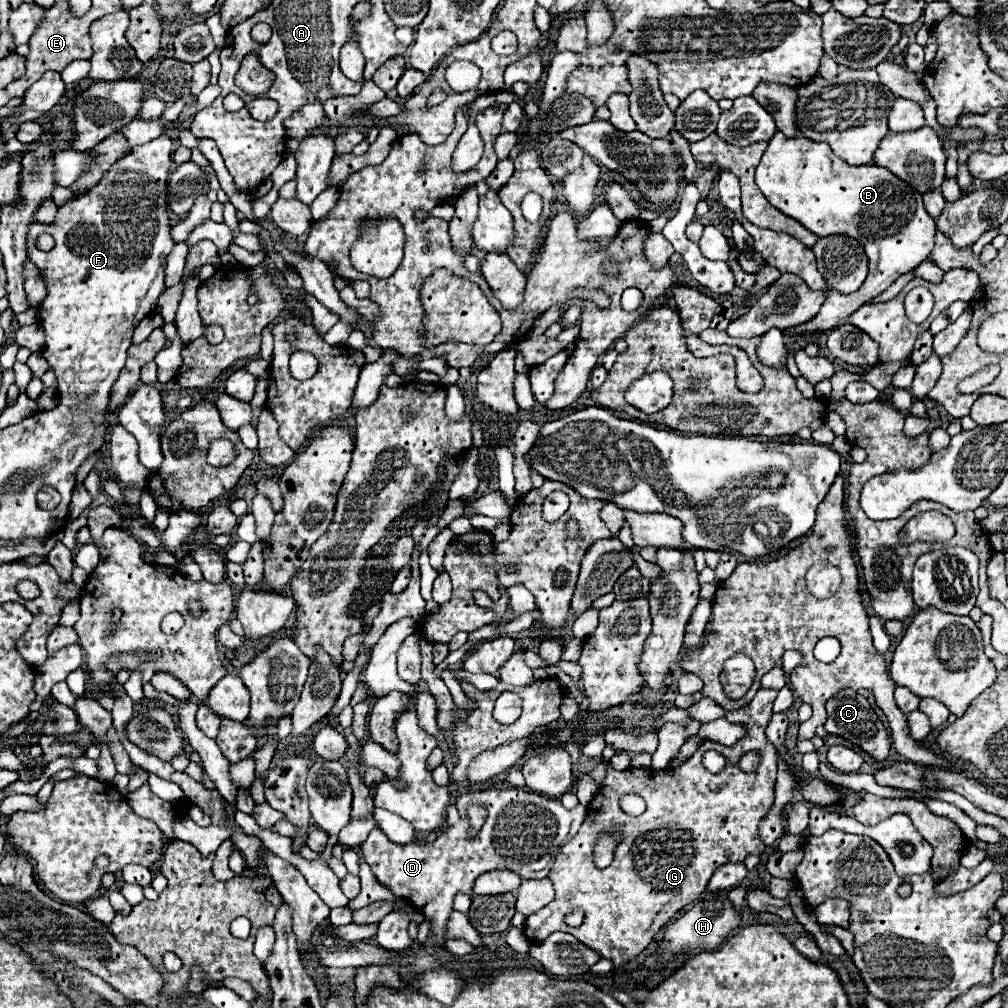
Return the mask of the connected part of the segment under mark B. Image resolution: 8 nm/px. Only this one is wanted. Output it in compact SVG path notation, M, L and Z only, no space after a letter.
M776 132L756 168L756 184L772 206L798 220L818 238L830 234L850 236L862 244L868 256L868 278L860 290L848 296L830 290L818 316L808 324L794 328L798 334L836 328L842 318L876 298L898 276L924 262L934 248L936 224L924 210L920 192L882 166L846 164L824 142L812 142L802 136L788 138L782 132Z

